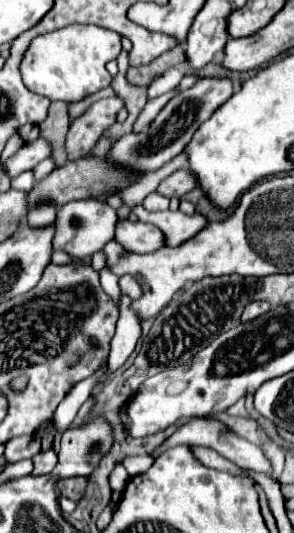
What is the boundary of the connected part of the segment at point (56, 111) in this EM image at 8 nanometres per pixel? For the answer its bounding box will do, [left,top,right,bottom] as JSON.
[40,102,68,166]

